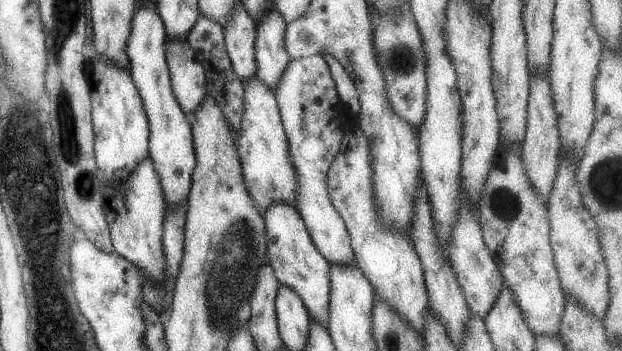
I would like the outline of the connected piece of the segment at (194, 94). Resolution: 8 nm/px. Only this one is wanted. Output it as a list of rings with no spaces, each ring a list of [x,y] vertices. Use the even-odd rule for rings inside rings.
[[[188,41],[164,44],[170,86],[181,112],[190,120],[205,98],[205,73]]]

